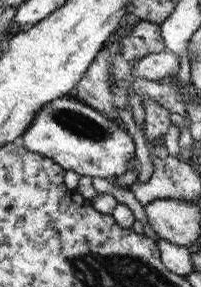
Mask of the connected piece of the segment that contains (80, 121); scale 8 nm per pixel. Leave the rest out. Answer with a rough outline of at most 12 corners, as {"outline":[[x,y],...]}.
{"outline":[[73,95],[19,143],[65,171],[139,170],[127,128]]}

